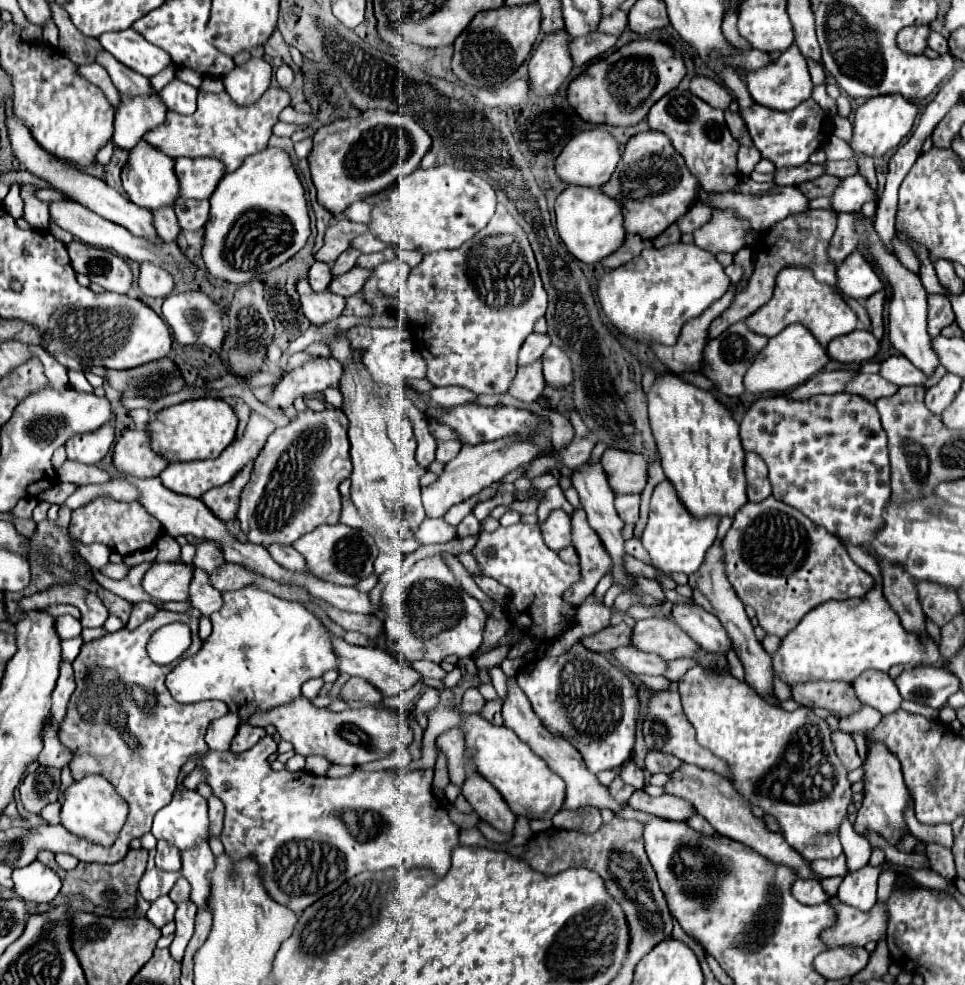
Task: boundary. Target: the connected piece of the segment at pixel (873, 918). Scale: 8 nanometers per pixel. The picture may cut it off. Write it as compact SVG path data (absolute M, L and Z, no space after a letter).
M831 898L829 904L837 914L837 922L827 932L823 932L821 938L831 948L837 948L843 944L865 946L867 942L885 940L887 922L889 922L887 902L875 902L875 906L869 912L851 908L843 904L839 898Z

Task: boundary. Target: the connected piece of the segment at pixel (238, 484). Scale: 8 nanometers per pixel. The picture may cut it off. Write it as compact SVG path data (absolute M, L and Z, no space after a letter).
M247 462L241 472L235 474L235 478L229 484L223 484L221 488L213 488L209 492L203 494L203 502L225 522L233 520L237 510L239 510L239 494L245 488L245 484L251 478L251 470L253 470L253 462Z

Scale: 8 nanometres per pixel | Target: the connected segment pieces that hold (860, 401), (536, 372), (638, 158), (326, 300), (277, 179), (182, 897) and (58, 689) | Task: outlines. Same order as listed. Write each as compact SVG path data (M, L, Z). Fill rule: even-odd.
M849 392L817 394L805 400L793 400L789 396L759 398L745 412L739 426L739 436L747 452L757 452L765 460L773 496L777 500L797 508L837 538L863 548L869 556L879 552L877 534L885 526L883 508L891 498L891 486L887 436L879 422L875 404Z
M535 360L535 362L517 370L517 376L513 380L509 394L513 398L533 402L533 400L539 398L543 388L545 388L545 380L543 380L543 374L541 374L541 360Z
M649 130L633 136L625 144L611 180L605 182L601 190L621 204L625 232L651 240L689 210L697 200L699 182L687 172L685 160L671 148L671 142L663 138L661 132Z
M329 290L311 292L311 294L301 296L301 306L303 306L305 316L313 324L321 326L321 324L333 322L335 318L341 316L341 312L345 308L345 298L339 294L333 294Z
M265 148L259 154L247 156L239 166L239 170L225 174L219 180L209 202L211 202L211 210L209 210L209 220L205 224L205 236L203 236L205 242L201 248L201 256L211 276L223 278L231 284L247 284L251 280L257 280L263 272L269 272L279 264L287 262L305 246L311 234L309 210L307 210L303 186L295 174L289 154L283 152L281 148Z
M181 876L169 892L169 897L177 904L177 902L185 901L189 898L191 886L189 882Z
M61 662L61 674L59 674L59 680L57 680L57 686L53 690L53 716L55 720L63 720L63 714L65 714L65 708L67 708L67 702L71 698L71 694L75 692L75 680L73 680L73 668L71 668L71 662Z

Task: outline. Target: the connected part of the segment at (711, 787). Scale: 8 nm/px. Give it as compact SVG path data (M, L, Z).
M683 764L679 770L675 770L671 774L671 782L667 782L665 790L667 790L667 794L675 794L679 798L689 800L695 806L697 814L707 818L707 822L717 830L717 834L727 836L731 840L739 840L741 844L747 844L749 848L759 852L763 858L767 858L771 864L785 864L787 868L793 868L799 874L799 878L813 878L809 862L803 860L803 856L799 856L787 844L787 840L781 832L767 830L765 820L753 816L749 802L723 776L709 772L709 770L701 770L693 764Z

